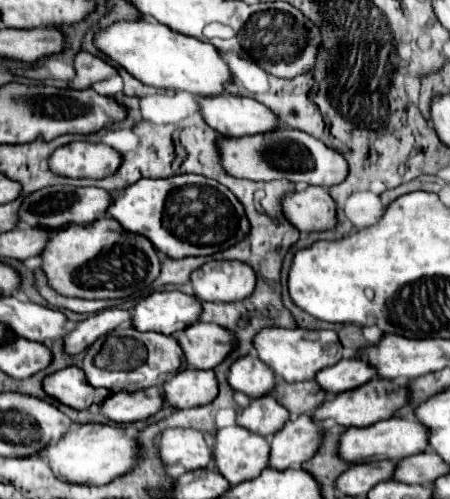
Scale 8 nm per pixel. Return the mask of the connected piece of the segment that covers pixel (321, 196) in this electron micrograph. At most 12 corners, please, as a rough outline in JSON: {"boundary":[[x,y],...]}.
{"boundary":[[326,188],[290,192],[282,208],[302,232],[336,226]]}

